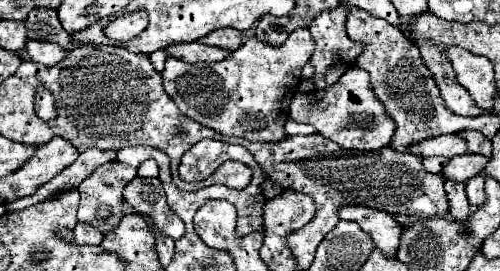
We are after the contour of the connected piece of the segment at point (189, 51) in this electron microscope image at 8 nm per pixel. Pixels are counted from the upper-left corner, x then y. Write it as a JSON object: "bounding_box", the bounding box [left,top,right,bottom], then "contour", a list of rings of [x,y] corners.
{"bounding_box":[165,42,231,62],"contour":[[[199,42],[191,44],[173,44],[165,48],[167,56],[175,56],[183,62],[221,62],[225,60],[231,52],[225,48],[215,48],[215,46],[203,46]]]}

